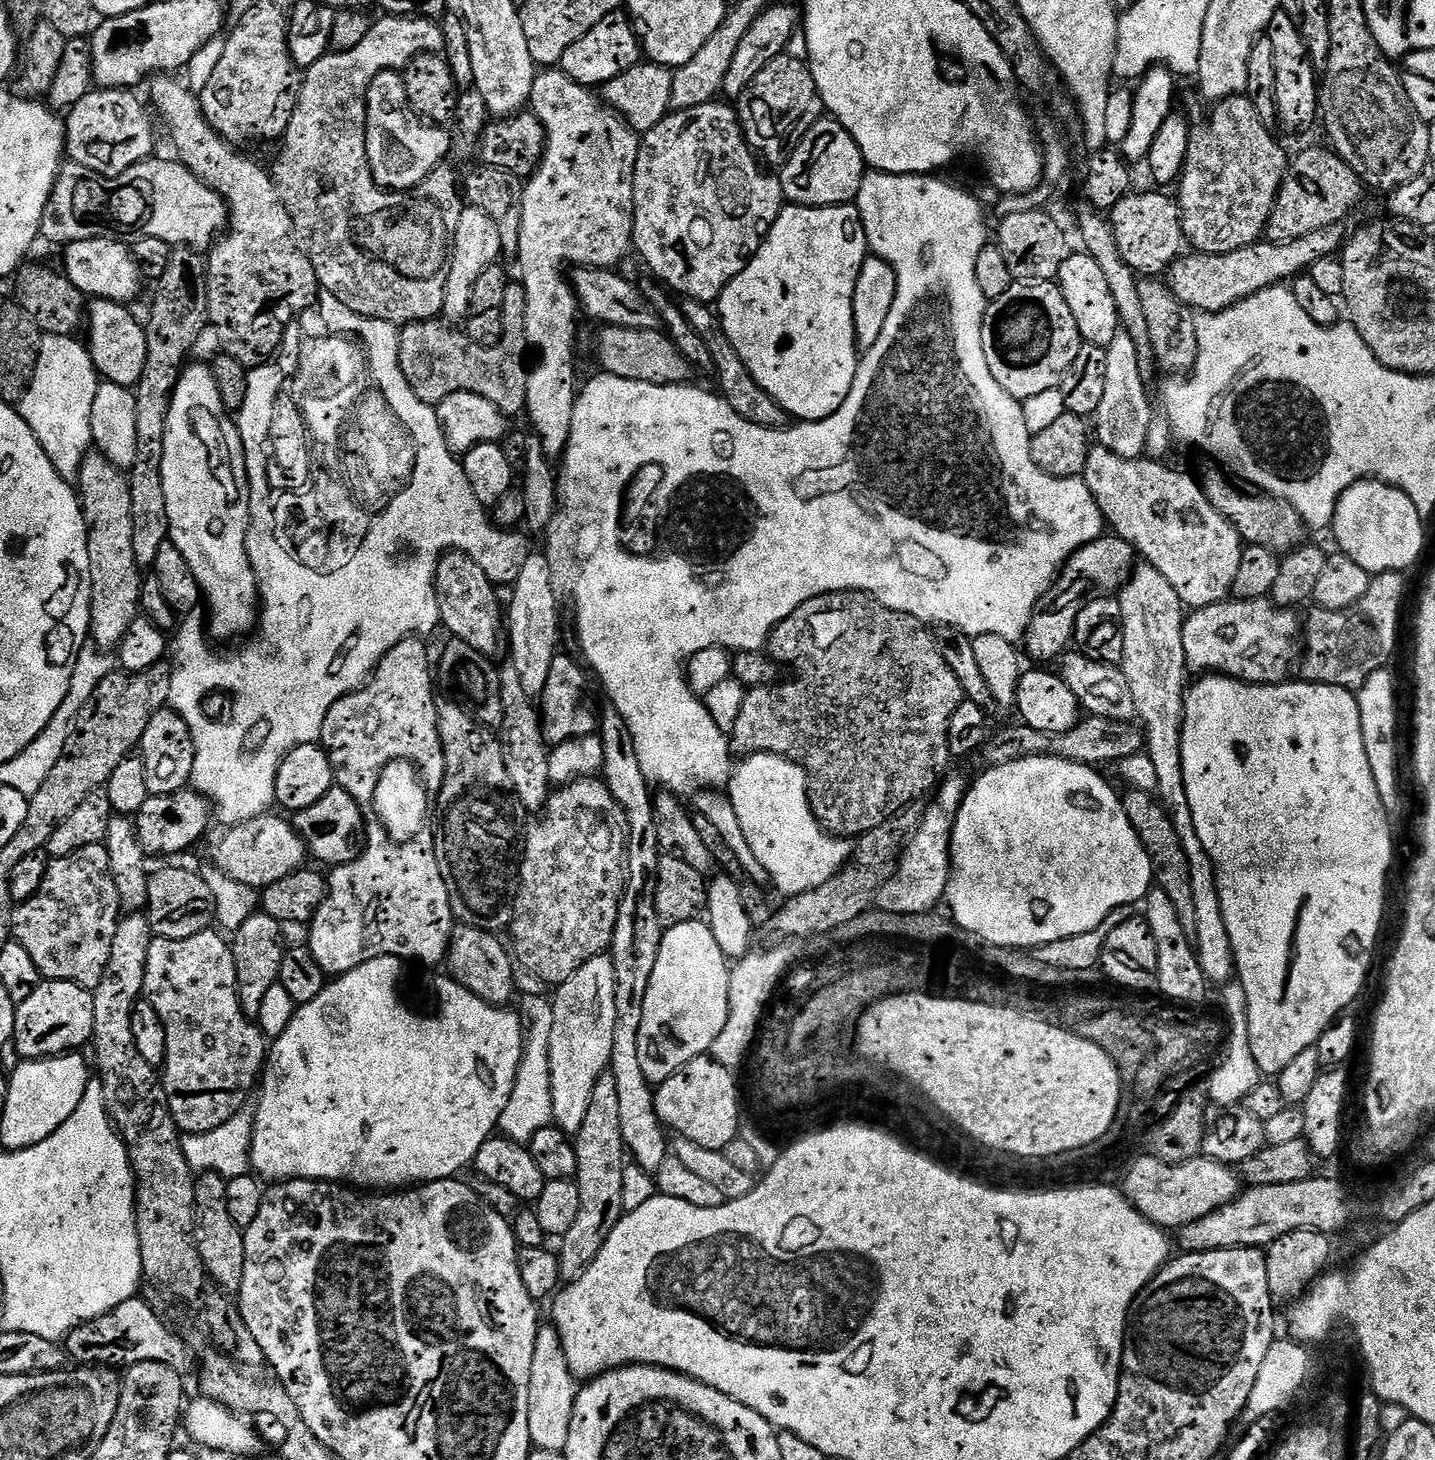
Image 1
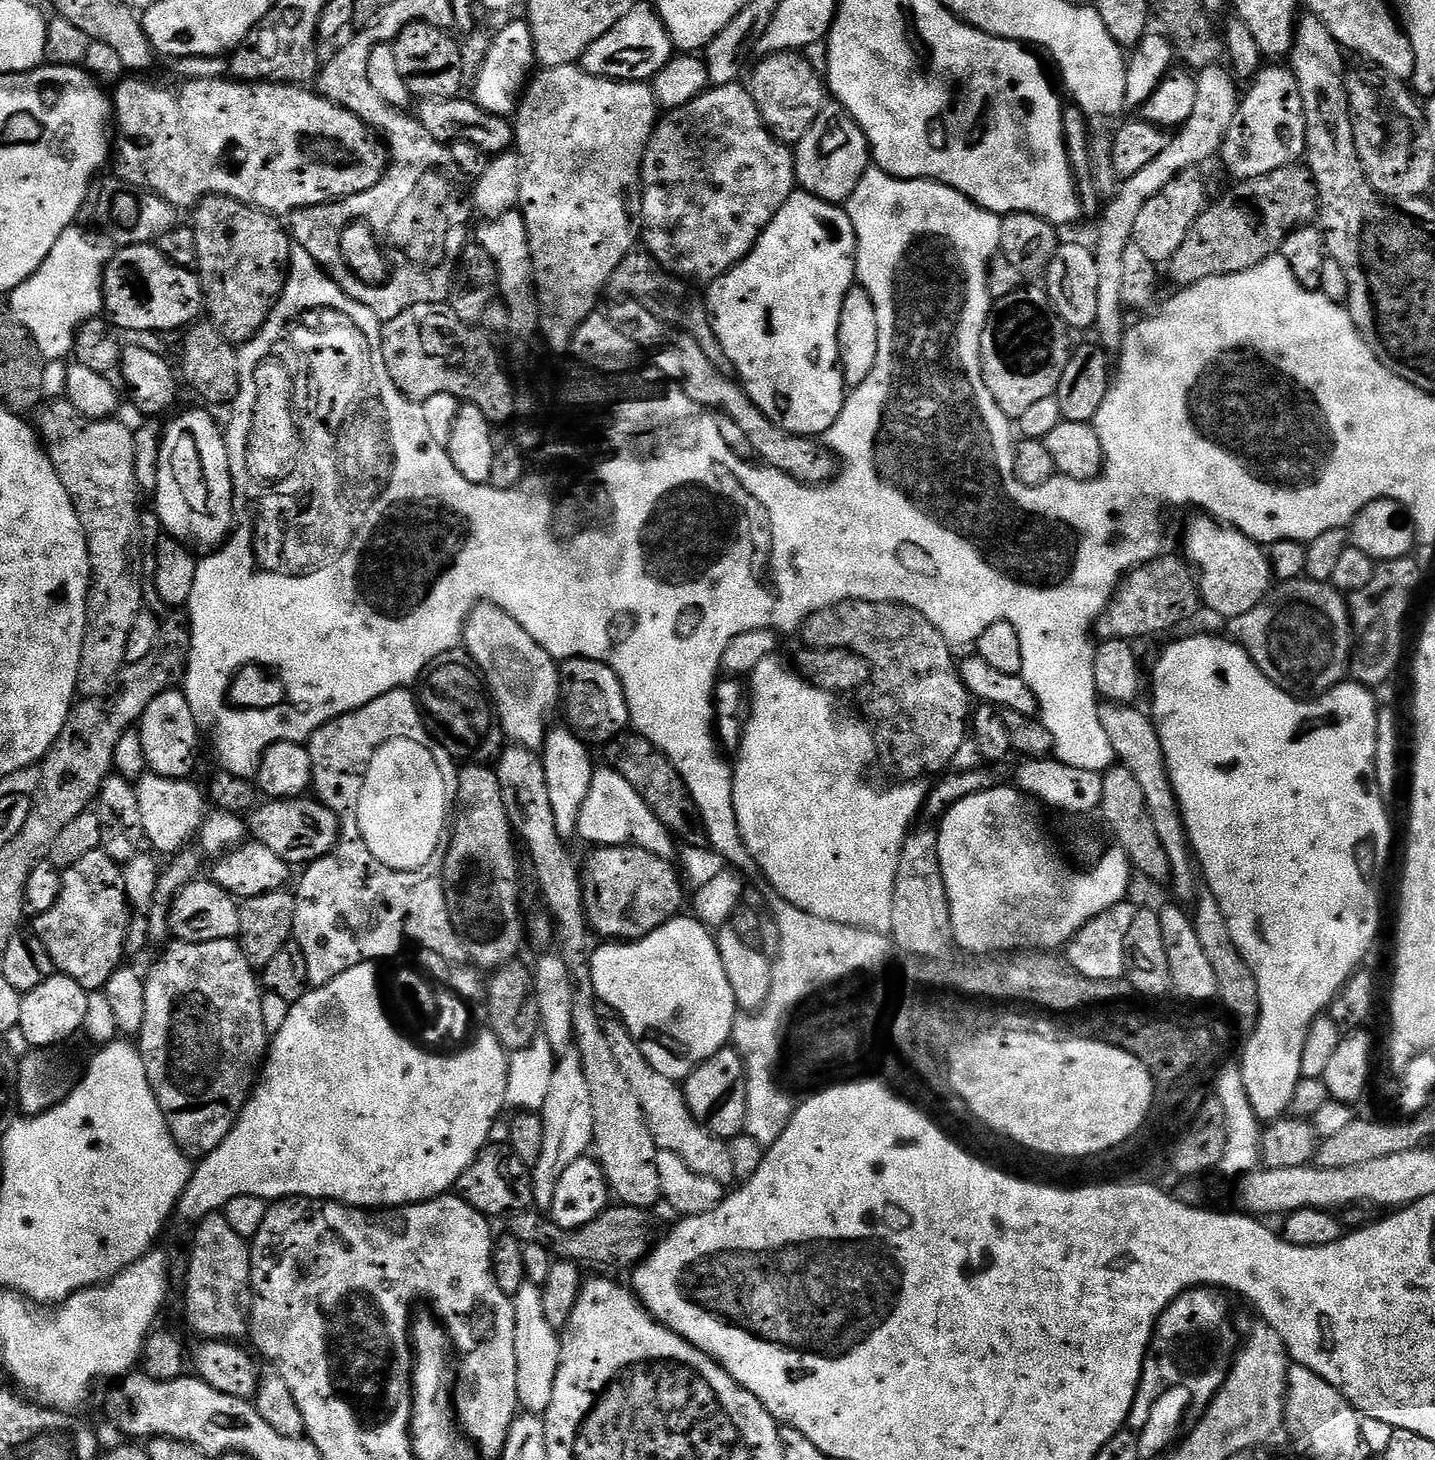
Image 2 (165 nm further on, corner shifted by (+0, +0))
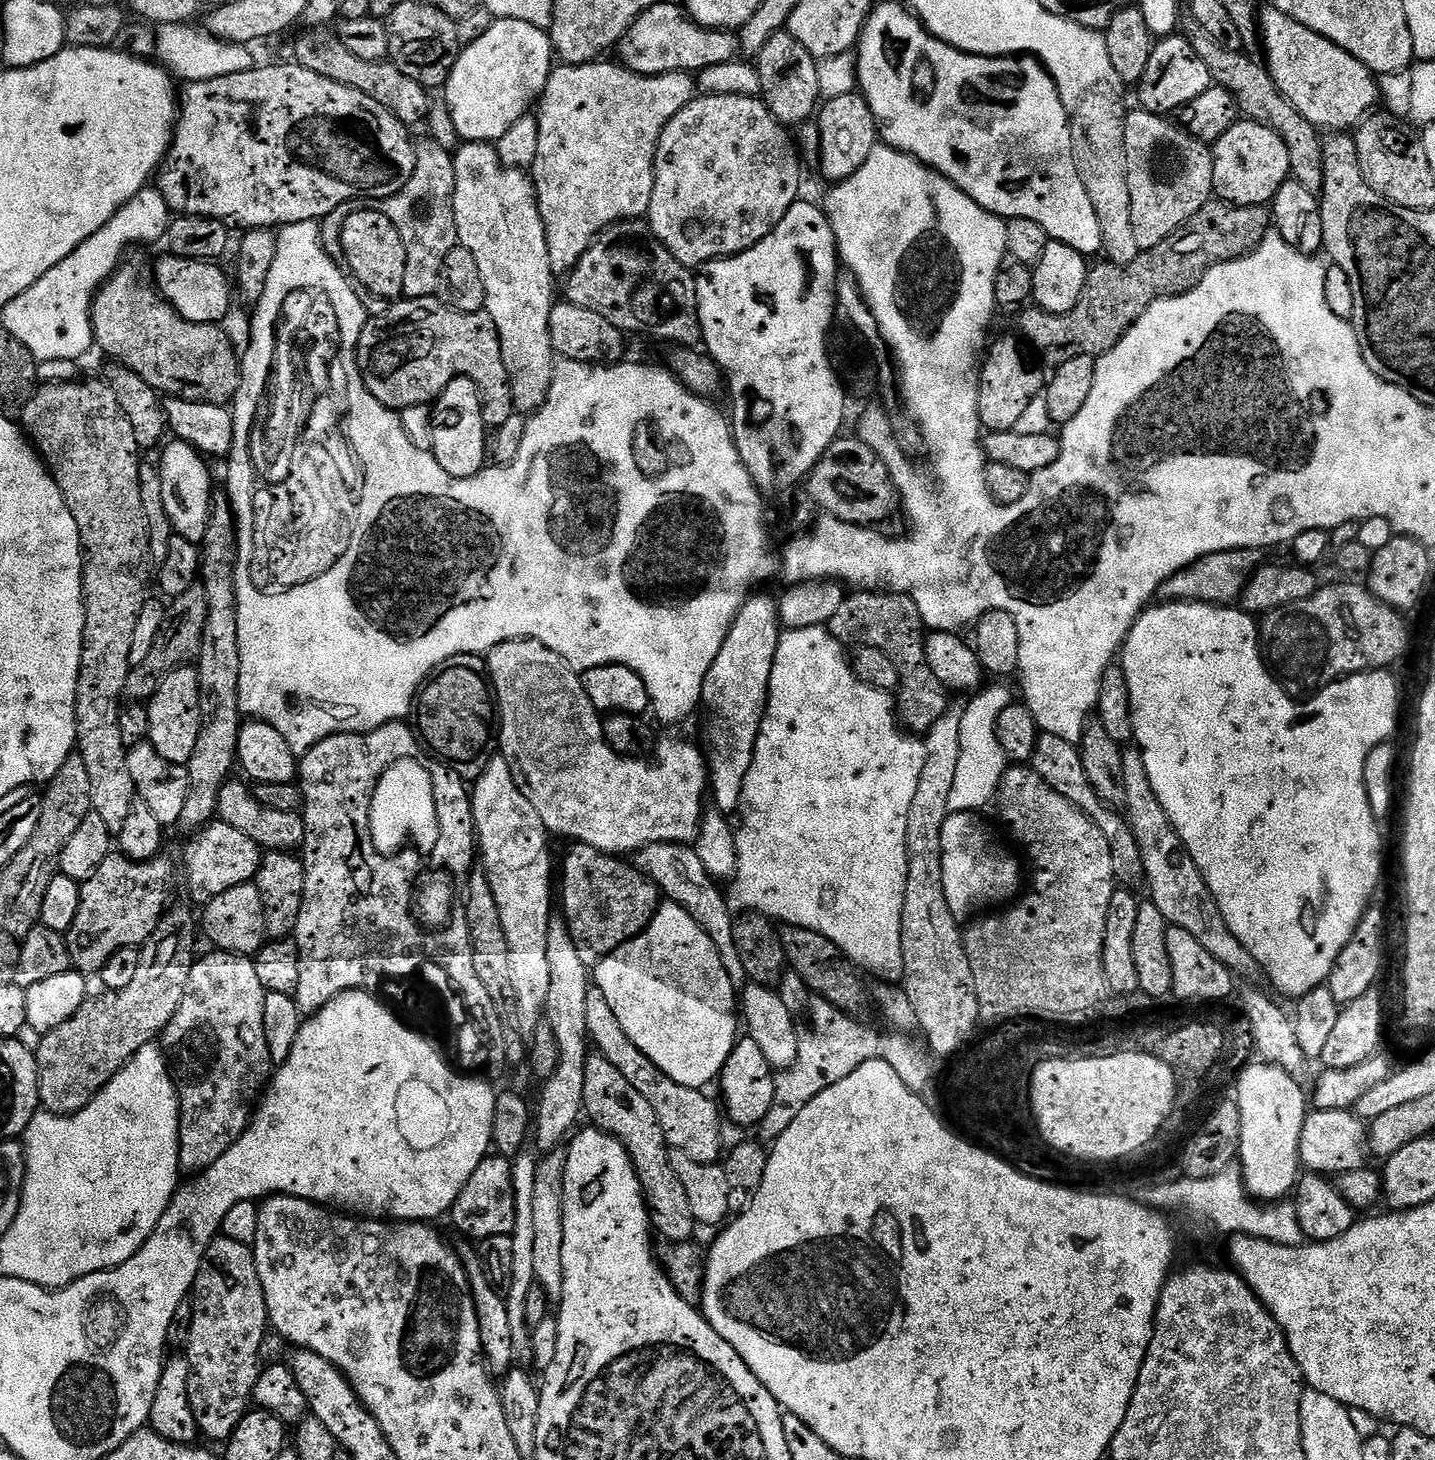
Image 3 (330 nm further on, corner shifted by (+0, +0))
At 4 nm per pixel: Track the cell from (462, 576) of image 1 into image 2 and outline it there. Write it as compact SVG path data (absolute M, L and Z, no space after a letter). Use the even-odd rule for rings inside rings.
M481 602L473 608L464 624L463 647L478 662L484 683L488 685L492 703L504 727L505 737L521 748L540 750L548 737L552 720L561 707L560 670L551 654L511 616L506 608Z

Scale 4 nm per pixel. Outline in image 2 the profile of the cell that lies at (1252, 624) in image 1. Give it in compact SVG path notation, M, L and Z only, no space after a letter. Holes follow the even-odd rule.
M1286 580L1277 583L1254 610L1238 614L1238 618L1227 621L1231 639L1242 645L1246 654L1266 674L1270 682L1277 684L1283 692L1297 698L1323 696L1330 688L1336 687L1349 675L1350 655L1354 650L1352 618L1348 615L1345 593L1340 592L1330 582L1323 580Z

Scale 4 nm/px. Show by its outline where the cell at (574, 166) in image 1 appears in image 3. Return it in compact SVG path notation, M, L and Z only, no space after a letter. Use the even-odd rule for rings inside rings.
M593 62L591 64L565 64L553 67L546 82L545 90L538 99L538 107L534 115L538 122L538 158L534 158L530 169L530 179L536 185L536 201L542 214L542 222L546 230L546 246L550 254L550 266L553 273L567 274L573 266L580 261L582 254L592 245L592 241L611 228L613 224L619 224L625 220L638 220L647 217L650 206L650 194L654 194L654 174L656 173L656 143L660 140L662 130L694 98L694 80L686 72L667 72L661 76L639 76L636 72L630 72L619 63L604 64L605 62Z

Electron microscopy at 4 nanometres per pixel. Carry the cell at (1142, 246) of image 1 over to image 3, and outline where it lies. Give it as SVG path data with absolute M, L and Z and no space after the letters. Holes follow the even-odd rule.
M1143 110L1129 111L1124 117L1126 126L1126 166L1128 167L1128 181L1130 182L1130 219L1134 225L1134 235L1140 249L1158 246L1170 234L1174 234L1202 206L1206 206L1213 199L1212 183L1214 182L1214 162L1212 149L1203 144L1198 138L1189 134L1186 128L1175 119L1159 116L1157 112Z

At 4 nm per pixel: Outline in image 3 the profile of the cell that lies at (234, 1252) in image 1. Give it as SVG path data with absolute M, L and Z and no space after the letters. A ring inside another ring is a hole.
M223 1235L213 1240L202 1258L190 1299L192 1325L186 1345L186 1355L192 1367L188 1383L190 1406L194 1410L194 1418L198 1418L201 1437L209 1436L212 1440L227 1442L234 1434L238 1422L242 1422L245 1412L249 1411L252 1392L262 1371L260 1347L264 1344L264 1335L270 1332L268 1307L252 1248Z

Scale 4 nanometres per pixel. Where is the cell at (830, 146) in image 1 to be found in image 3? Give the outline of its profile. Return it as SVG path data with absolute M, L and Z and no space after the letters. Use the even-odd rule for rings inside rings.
M859 91L844 92L833 100L827 100L823 101L818 112L820 130L818 171L828 179L828 182L839 182L853 176L858 166L862 166L862 162L870 158L870 150L874 150L874 146L878 143L876 119Z

